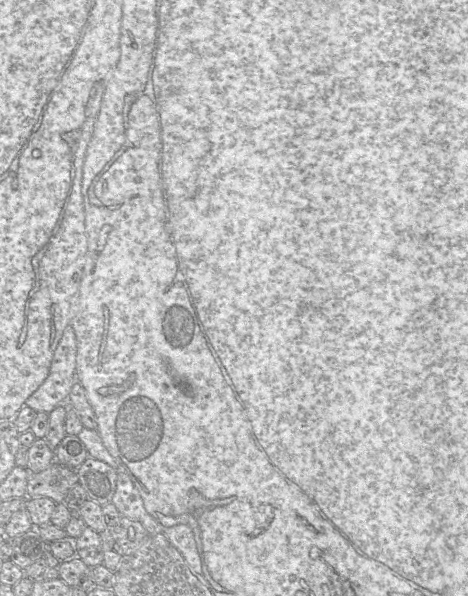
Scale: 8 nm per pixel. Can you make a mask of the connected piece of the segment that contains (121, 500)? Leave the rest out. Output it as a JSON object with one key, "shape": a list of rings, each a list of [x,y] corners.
{"shape":[[[125,470],[117,471],[116,490],[111,502],[121,516],[140,522],[149,535],[161,533],[159,523],[146,511],[139,491]]]}

